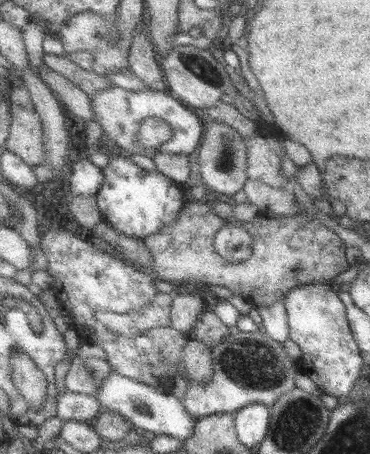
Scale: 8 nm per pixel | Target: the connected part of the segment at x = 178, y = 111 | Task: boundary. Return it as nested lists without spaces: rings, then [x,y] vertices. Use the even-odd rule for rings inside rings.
[[[109,87],[92,97],[92,106],[96,119],[102,125],[104,133],[111,141],[124,150],[140,153],[146,156],[156,156],[159,152],[171,152],[174,154],[191,155],[199,148],[204,139],[204,124],[206,119],[198,117],[191,111],[191,107],[183,103],[171,92],[163,91],[141,91],[135,92],[123,87]],[[148,117],[160,117],[172,125],[174,129],[173,139],[162,143],[157,147],[145,147],[138,140],[140,129],[144,119]]]

